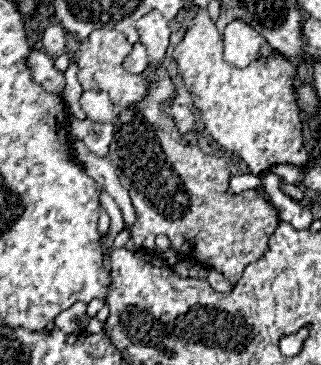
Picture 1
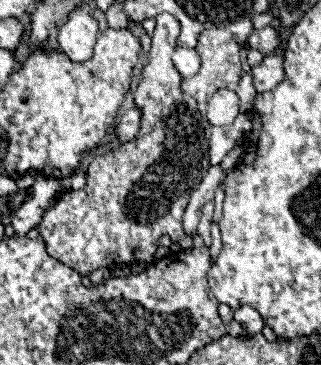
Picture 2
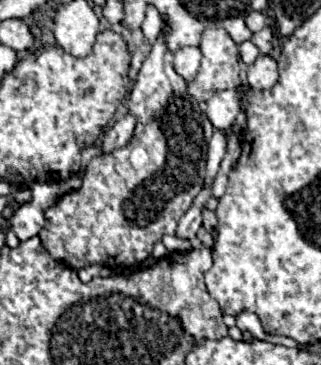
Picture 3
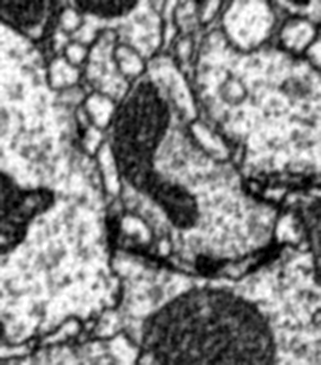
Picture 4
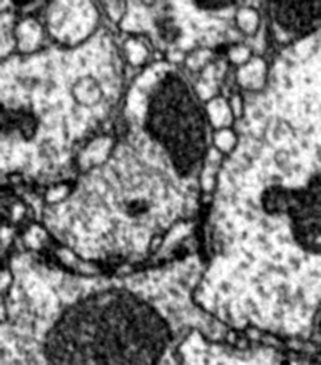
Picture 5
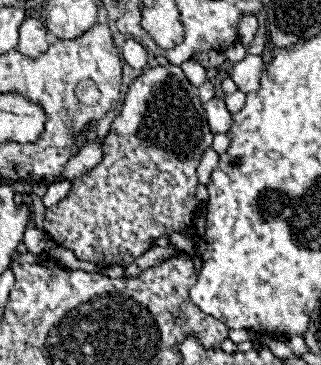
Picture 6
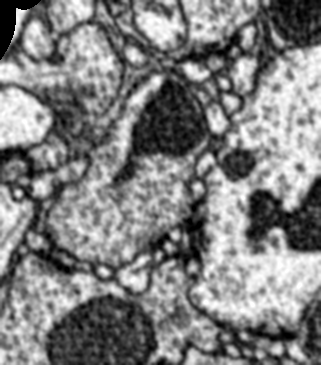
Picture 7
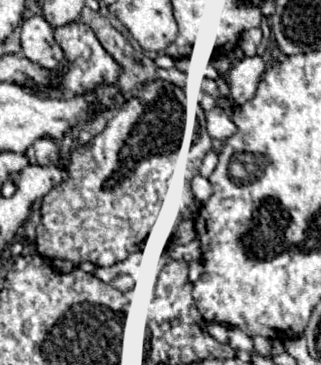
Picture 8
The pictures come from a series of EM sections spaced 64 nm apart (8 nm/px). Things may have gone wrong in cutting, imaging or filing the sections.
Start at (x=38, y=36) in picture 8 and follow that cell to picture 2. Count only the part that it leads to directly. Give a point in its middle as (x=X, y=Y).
(x=9, y=33)

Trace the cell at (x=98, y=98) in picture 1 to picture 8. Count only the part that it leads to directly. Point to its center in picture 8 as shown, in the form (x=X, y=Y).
(x=220, y=125)

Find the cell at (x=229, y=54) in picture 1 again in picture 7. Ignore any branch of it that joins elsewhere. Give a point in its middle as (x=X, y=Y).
(x=73, y=5)

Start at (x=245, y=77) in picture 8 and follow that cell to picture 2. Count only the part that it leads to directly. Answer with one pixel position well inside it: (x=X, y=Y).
(x=267, y=77)

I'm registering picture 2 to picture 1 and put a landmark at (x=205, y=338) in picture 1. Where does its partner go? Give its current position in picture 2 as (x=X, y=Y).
(x=115, y=338)

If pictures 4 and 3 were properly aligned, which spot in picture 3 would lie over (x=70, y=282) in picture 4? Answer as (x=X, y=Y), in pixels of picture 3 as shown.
(x=250, y=282)

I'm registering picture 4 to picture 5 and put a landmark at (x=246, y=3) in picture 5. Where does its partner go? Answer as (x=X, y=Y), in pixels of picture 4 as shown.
(x=74, y=3)

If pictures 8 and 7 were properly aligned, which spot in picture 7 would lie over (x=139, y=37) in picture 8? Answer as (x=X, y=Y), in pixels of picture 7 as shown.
(x=149, y=39)

